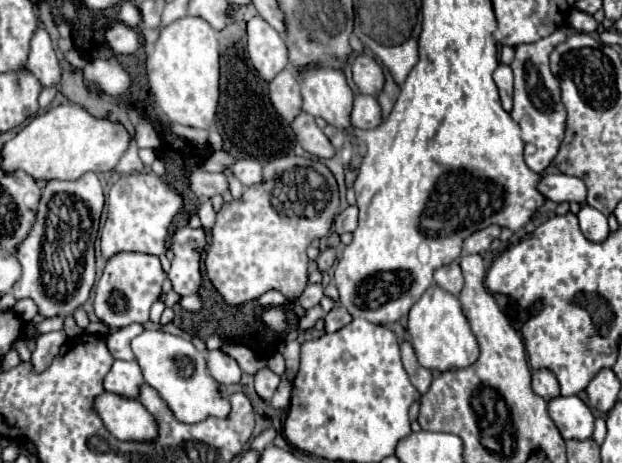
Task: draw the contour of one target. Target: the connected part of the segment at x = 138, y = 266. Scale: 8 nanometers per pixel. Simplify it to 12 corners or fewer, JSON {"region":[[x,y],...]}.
{"region":[[116,253],[96,283],[96,317],[146,323],[166,273],[146,253]]}

